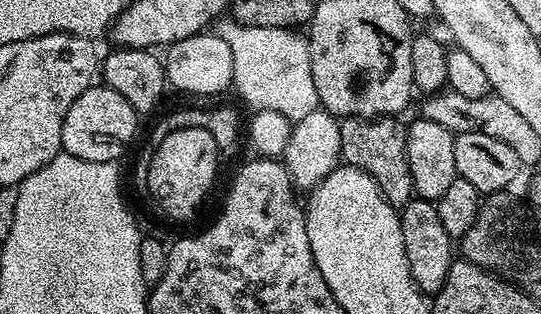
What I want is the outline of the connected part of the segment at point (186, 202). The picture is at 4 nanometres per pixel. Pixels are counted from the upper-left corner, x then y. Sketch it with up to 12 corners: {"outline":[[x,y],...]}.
{"outline":[[207,128],[156,143],[149,186],[173,218],[189,218],[217,178]]}

